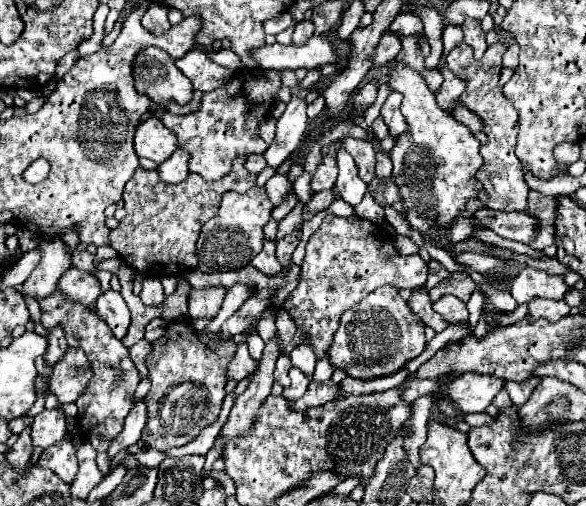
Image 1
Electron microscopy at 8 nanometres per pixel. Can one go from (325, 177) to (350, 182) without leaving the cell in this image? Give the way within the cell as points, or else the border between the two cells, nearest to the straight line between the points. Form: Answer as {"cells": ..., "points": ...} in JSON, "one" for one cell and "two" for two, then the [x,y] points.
{"cells":"two","points":[[334,187],[339,172],[337,167],[337,155],[341,152],[341,149],[343,149]]}

